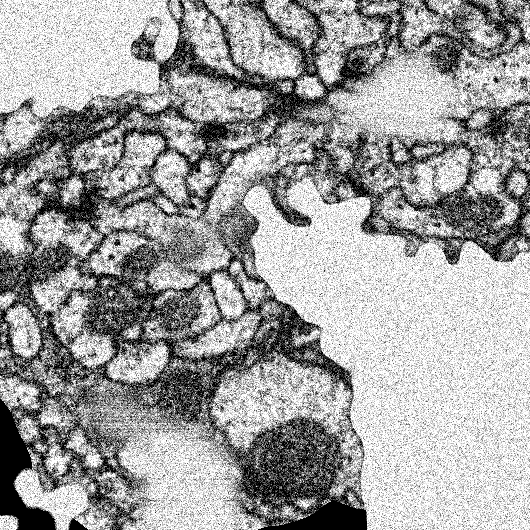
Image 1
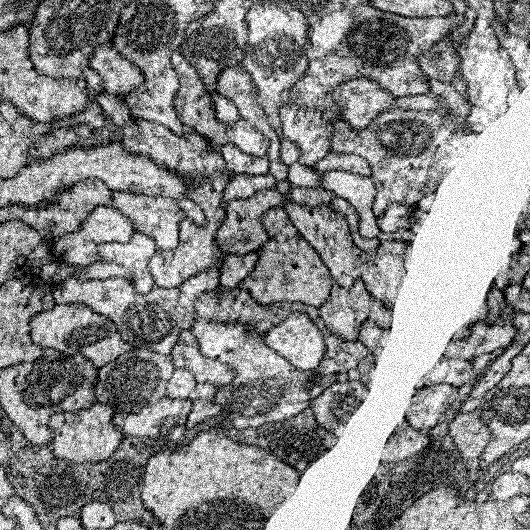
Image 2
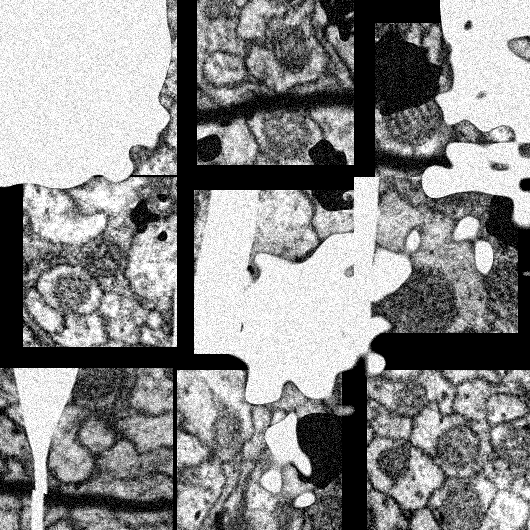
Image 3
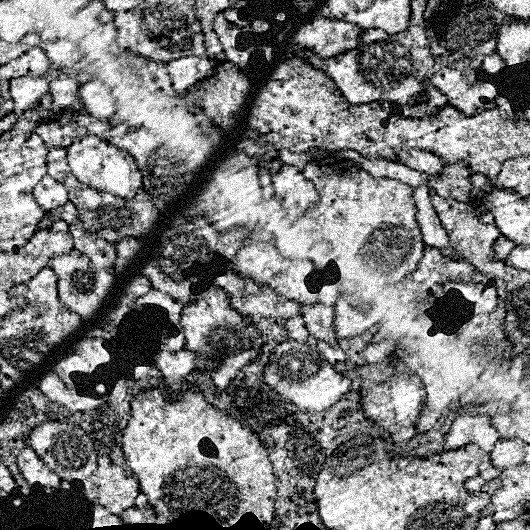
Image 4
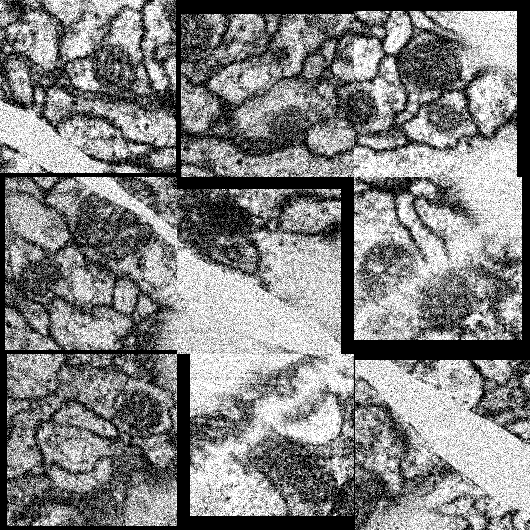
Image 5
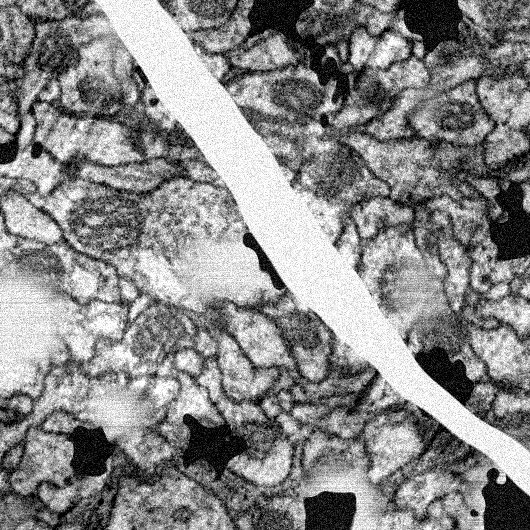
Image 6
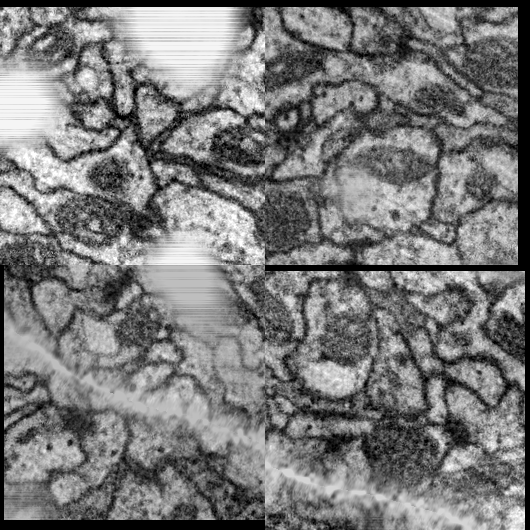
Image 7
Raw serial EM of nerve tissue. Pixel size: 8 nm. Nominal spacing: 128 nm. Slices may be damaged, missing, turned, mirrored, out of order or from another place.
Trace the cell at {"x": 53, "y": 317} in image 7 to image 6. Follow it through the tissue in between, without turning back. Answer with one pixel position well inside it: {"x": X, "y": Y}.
{"x": 80, "y": 327}

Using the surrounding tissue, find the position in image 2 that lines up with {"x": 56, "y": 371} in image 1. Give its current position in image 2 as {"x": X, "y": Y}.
{"x": 6, "y": 434}

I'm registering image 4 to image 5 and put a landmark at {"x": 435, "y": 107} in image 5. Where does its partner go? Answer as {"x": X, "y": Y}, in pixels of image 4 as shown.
{"x": 459, "y": 67}

